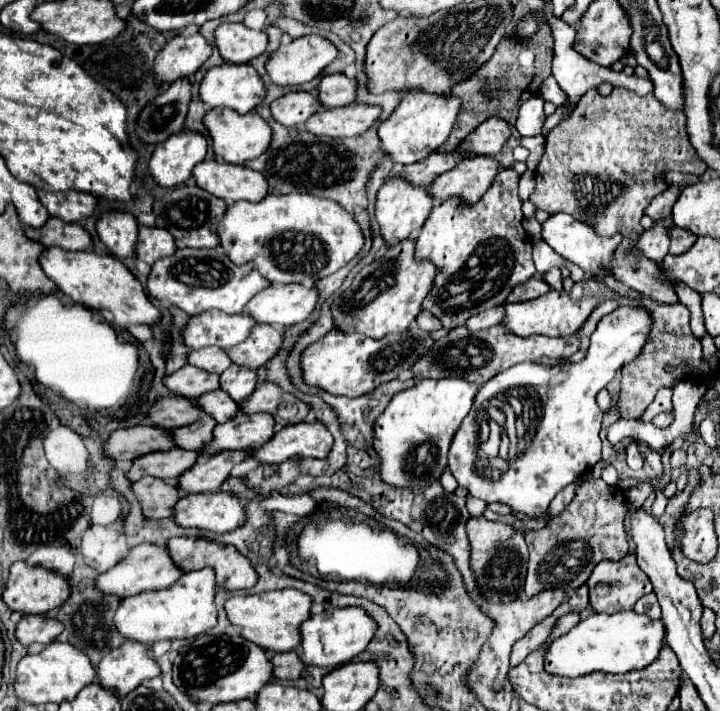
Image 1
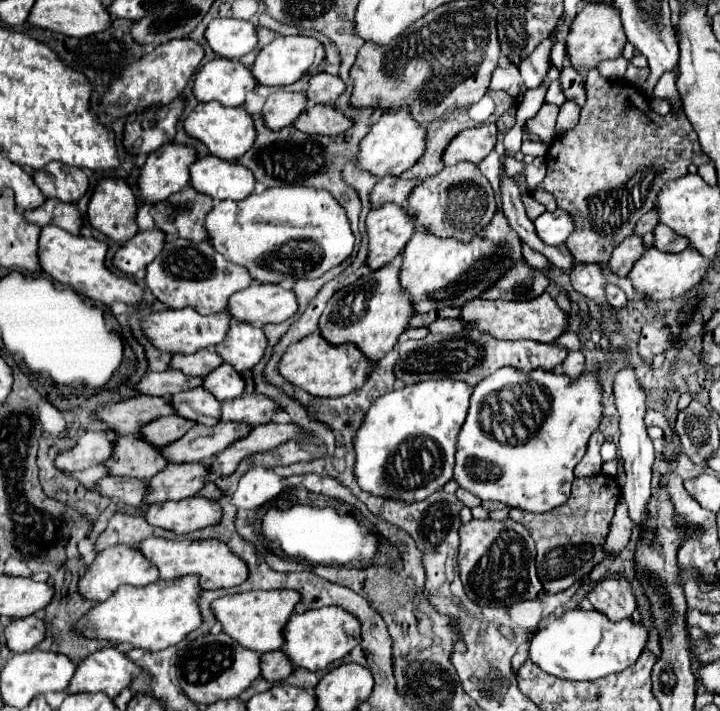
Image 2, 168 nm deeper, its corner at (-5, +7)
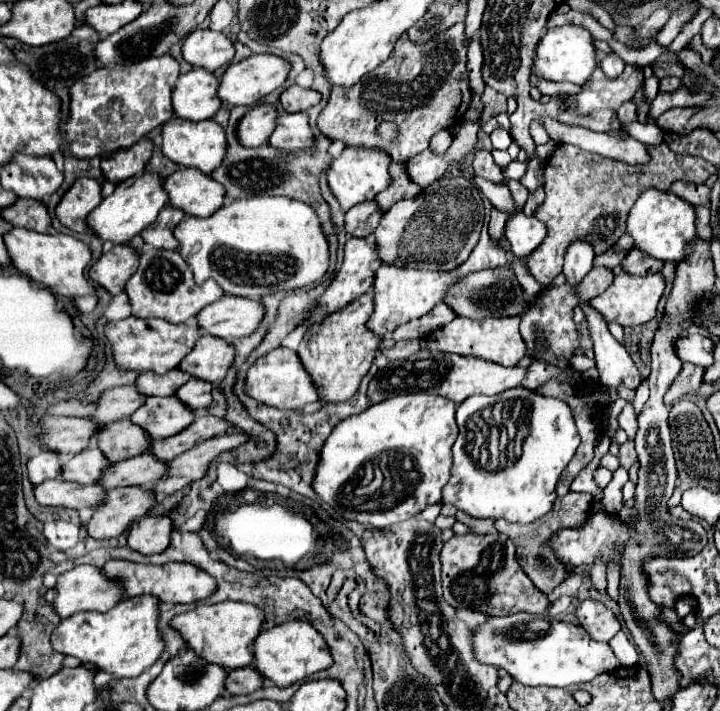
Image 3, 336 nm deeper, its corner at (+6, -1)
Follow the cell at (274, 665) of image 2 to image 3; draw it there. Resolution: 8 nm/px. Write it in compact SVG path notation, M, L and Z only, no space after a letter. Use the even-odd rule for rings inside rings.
M241 667L241 669L233 669L227 673L227 681L225 681L225 689L231 695L249 695L255 689L259 689L263 683L261 675L257 675L257 671L253 667Z

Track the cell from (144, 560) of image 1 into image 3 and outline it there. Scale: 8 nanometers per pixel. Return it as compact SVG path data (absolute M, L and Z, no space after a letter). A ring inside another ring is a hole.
M79 565L67 573L61 573L57 577L57 583L55 583L55 599L53 599L53 609L55 613L65 619L65 617L71 617L73 613L79 613L79 611L109 611L111 607L117 605L117 601L123 599L123 587L121 583L113 583L111 579L105 579L105 575L93 567L93 565Z

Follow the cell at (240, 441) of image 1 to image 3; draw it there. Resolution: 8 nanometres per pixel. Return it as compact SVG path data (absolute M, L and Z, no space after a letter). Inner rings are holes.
M137 455L133 459L125 459L121 463L109 465L97 485L113 489L113 487L151 487L155 485L161 475L165 475L167 467L155 455Z

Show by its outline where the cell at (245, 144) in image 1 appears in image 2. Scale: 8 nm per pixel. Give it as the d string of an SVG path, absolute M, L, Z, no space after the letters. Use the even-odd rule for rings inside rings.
M198 103L196 111L188 115L184 123L188 135L200 139L214 157L224 161L238 161L256 141L254 119L244 111L244 107L220 107L220 103Z

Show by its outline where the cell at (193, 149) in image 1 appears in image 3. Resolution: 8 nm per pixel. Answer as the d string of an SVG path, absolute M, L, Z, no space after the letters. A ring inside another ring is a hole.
M143 173L141 177L129 177L115 187L115 191L105 197L87 217L89 231L101 239L111 241L113 245L127 245L135 235L139 235L149 223L153 223L159 211L167 205L167 193L161 189L163 179L159 175Z

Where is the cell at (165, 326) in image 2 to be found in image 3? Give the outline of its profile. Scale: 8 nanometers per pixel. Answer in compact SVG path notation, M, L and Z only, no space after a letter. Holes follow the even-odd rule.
M125 317L121 321L105 323L105 337L111 343L111 355L119 369L127 371L153 371L153 373L167 373L175 369L181 359L193 349L195 341L201 337L201 329L197 323L165 323L163 319L135 319Z

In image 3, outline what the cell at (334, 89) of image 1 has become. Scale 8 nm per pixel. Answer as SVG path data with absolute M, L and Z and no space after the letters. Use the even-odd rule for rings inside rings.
M291 85L289 89L285 89L279 95L279 103L283 105L283 109L287 113L299 113L299 111L307 111L309 107L317 105L321 101L321 95L313 89L301 89L297 85Z

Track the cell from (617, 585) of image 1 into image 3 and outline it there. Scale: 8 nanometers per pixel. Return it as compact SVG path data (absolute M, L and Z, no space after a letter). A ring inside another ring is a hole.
M587 599L577 607L577 619L579 625L585 627L585 631L591 635L591 639L597 641L609 641L621 629L619 619L595 599Z

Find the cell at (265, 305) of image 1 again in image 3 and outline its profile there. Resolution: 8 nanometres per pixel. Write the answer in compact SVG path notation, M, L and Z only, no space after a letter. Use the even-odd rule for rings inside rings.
M223 295L219 301L197 313L197 325L213 337L235 339L251 335L261 323L265 311L259 301Z

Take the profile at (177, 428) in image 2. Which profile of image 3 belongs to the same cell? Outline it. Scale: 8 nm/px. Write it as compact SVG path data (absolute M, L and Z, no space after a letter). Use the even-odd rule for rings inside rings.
M129 419L99 427L95 433L95 445L103 451L109 463L141 455L149 443L149 435L145 435L145 431L135 427Z

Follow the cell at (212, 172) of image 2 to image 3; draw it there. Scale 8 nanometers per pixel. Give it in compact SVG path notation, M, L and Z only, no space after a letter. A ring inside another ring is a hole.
M179 167L175 173L165 177L163 189L169 195L169 205L191 217L207 217L225 201L225 189L221 183L189 167Z

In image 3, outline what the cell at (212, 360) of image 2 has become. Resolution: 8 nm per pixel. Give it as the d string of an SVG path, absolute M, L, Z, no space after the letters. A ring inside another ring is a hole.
M175 369L175 371L169 371L165 375L157 375L157 373L151 373L151 371L145 371L145 373L139 373L137 375L137 381L135 381L135 387L137 391L141 391L143 395L151 397L151 395L161 395L161 397L169 397L173 395L185 381L189 381L191 377L185 375L183 371Z

